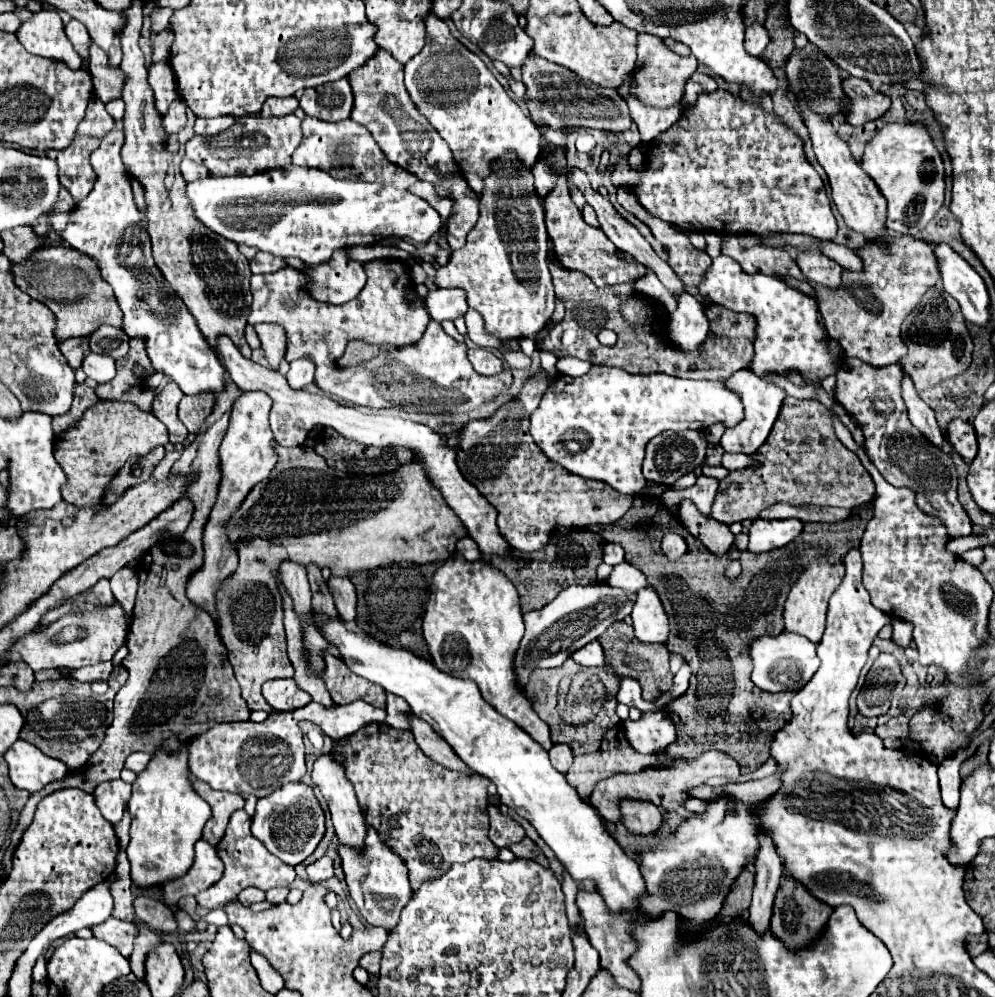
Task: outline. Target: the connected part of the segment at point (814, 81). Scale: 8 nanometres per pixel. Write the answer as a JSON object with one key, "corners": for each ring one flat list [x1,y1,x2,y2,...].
{"corners":[[809,42,797,46,785,60,785,74,787,74,789,96,797,108,801,102,805,102,809,104,809,108,825,116,829,122,835,116,845,116,845,108,849,108,849,96,845,96,841,88,843,84,841,68,837,68,837,64,833,64,833,60,825,56,825,52,821,52,819,48,813,48,813,44]]}

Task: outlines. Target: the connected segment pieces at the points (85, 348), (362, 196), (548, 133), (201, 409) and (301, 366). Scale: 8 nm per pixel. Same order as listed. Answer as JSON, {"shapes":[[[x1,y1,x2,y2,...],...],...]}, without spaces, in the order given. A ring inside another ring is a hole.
{"shapes":[[[79,336,79,338,69,338,69,340,61,340,59,348,63,352,63,356,67,358,71,368,81,368,85,354,89,352,89,338,87,336]],[[285,166,275,168,257,176,237,176,237,178,201,178,195,182,187,182,187,198,191,202,193,214,201,224,207,224,209,230,217,232,219,236,233,240,235,244,245,244,269,252,273,256,289,258,295,256,303,260,307,266,317,266,327,262,333,252,349,246,371,246,389,236,407,236,415,242,427,242,441,226,443,220,439,212,423,198,411,194,409,190,397,190,393,186,383,184,369,184,359,180,337,180,323,170,307,168,307,166],[317,192,329,192,329,196,317,196]],[[541,124,539,126,539,130,541,130,541,136,545,142,549,142,551,144,555,144,556,146,563,146,566,148,567,142,566,137,563,133,559,133,559,131,552,130,549,126,545,126,545,124]],[[183,396,179,402,179,420,185,424,185,428,191,434,197,434,199,428,203,426,205,418,211,412,211,406,214,405,214,397,210,398,193,398,193,396],[211,401,211,402,210,402],[211,403,211,405,210,405]],[[307,358,295,360,287,374,287,382,293,390,301,390,313,382,313,372,315,372,315,366]]]}

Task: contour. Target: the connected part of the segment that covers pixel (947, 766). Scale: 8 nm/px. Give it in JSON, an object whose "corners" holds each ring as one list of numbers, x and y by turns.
{"corners":[[969,748,959,750,955,756,945,758,939,764,939,784,945,806,959,806,959,786,961,786,961,764,969,764]]}

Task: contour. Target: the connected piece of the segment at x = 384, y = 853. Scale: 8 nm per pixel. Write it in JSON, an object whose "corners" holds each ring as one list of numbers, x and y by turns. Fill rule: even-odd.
{"corners":[[369,826,369,836,365,836,365,852,361,852,361,856,357,856,353,848,341,848,341,844,337,844,337,852,341,856,349,894,355,900,361,916,373,926,383,926,385,930,393,930,393,926,397,926,403,906,409,902,413,894,403,860,385,844,385,840,381,840,381,836,377,836,377,830,371,826]]}

